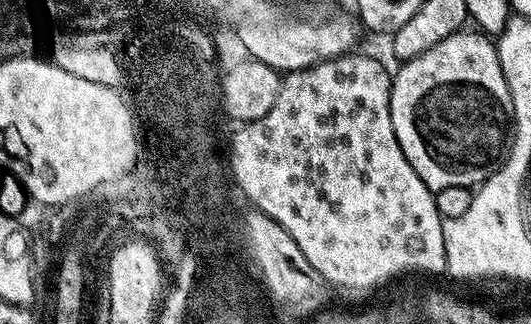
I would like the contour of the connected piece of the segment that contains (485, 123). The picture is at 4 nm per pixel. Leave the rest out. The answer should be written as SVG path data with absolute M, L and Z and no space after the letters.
M459 31L453 33L448 39L436 43L436 47L432 47L432 51L424 51L424 55L405 62L399 68L402 70L399 73L395 72L392 77L390 87L390 114L392 115L392 127L396 131L396 139L408 159L408 163L412 163L416 175L420 175L420 179L431 191L437 191L444 187L477 187L482 182L487 181L504 163L504 159L510 150L510 139L514 132L512 95L508 91L508 79L504 79L504 71L500 67L500 59L498 58L498 50L495 42L481 32L466 32Z

